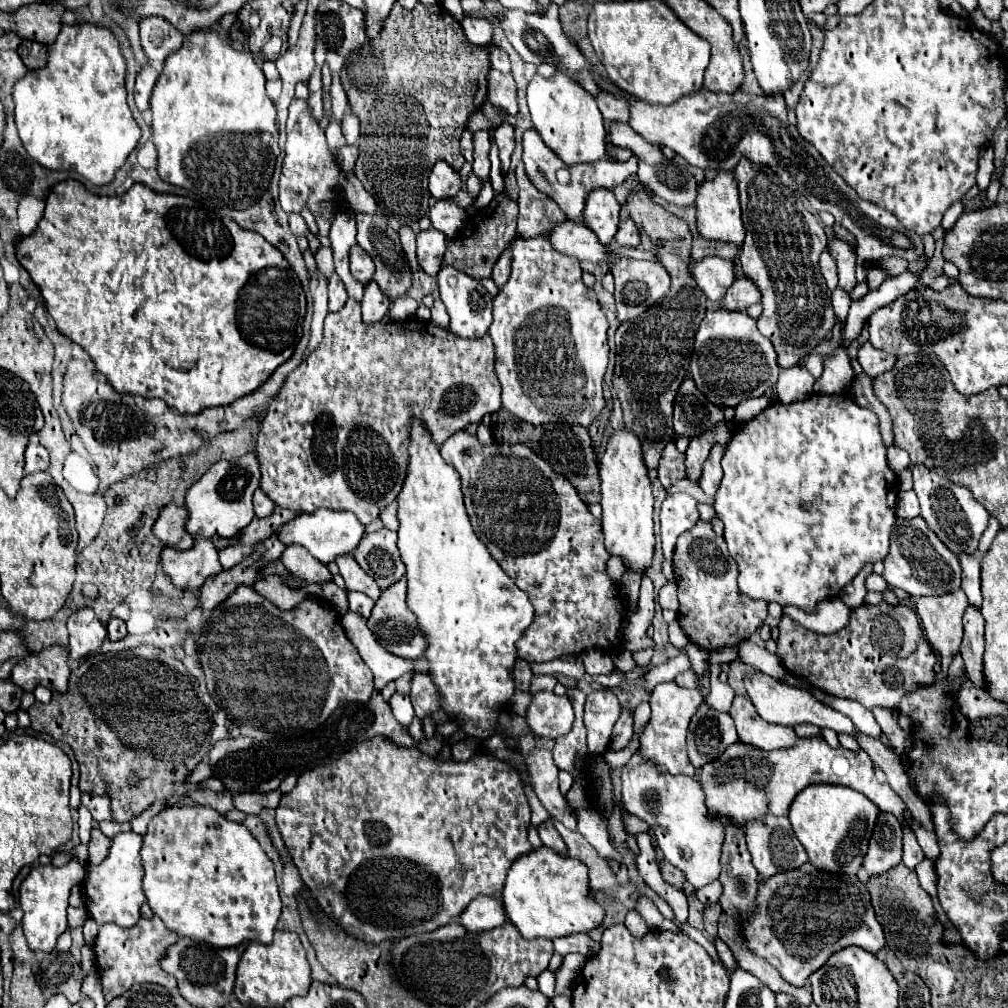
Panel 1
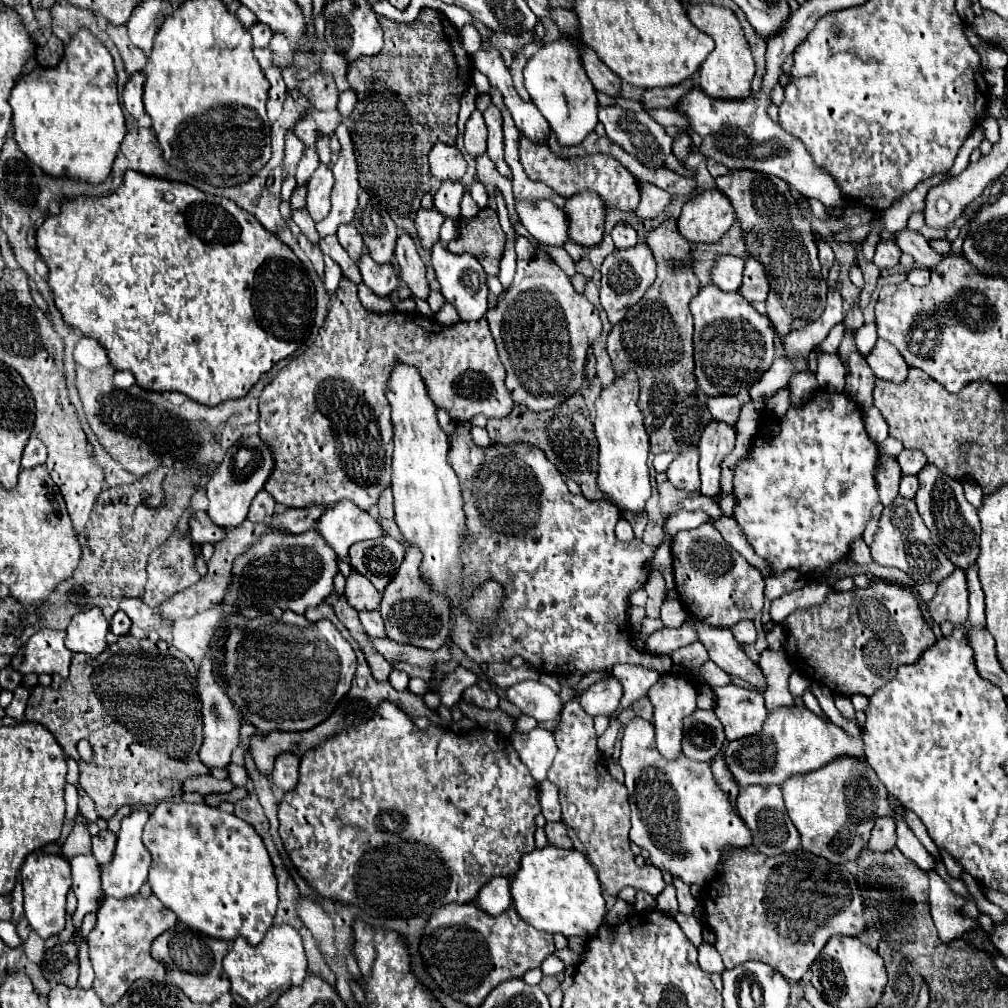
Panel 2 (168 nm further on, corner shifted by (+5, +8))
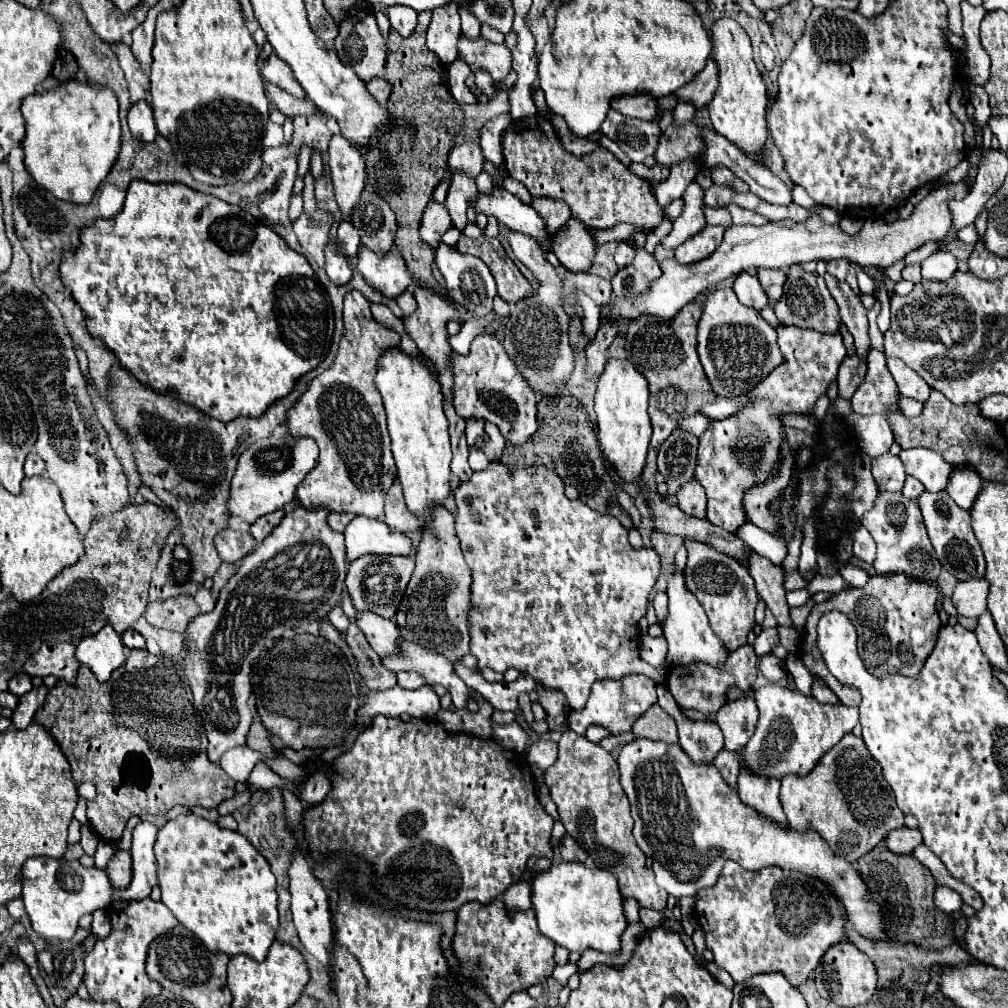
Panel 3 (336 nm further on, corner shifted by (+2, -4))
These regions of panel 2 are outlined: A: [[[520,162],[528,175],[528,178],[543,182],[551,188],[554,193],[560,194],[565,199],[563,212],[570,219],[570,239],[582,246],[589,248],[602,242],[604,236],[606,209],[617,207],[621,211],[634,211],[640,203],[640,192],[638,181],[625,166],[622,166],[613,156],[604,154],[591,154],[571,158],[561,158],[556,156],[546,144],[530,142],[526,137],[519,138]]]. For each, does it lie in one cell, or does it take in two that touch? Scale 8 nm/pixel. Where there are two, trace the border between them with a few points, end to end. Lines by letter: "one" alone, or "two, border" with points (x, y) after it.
A: two, border (565, 199), (582, 189), (592, 189), (607, 206)

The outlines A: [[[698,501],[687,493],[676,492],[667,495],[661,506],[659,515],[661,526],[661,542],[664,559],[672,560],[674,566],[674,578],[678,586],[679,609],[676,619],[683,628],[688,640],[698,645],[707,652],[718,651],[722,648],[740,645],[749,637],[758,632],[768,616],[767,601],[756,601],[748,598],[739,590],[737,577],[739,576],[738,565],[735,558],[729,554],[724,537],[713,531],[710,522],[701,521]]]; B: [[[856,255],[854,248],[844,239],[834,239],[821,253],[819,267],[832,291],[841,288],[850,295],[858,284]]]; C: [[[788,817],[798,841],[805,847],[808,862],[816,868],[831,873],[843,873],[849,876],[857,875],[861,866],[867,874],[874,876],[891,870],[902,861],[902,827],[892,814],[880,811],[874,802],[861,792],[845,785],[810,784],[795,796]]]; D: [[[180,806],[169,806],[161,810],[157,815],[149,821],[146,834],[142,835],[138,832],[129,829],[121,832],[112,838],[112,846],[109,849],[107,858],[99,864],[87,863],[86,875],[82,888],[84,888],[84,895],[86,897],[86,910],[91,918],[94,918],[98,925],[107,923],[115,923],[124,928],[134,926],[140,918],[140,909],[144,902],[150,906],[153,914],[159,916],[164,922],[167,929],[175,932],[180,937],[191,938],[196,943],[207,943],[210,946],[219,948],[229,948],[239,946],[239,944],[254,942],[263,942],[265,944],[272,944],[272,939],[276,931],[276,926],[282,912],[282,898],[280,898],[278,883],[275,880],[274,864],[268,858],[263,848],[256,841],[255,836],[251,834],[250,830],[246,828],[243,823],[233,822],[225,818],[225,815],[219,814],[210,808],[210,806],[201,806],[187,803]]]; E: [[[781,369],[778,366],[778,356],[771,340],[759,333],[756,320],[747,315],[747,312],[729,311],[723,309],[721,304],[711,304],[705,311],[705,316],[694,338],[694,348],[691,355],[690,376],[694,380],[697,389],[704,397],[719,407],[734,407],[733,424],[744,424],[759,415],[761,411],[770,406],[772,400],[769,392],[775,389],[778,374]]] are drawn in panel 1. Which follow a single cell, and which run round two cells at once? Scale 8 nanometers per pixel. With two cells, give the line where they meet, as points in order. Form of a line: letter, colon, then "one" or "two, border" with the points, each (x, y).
A: two, border (699, 518), (676, 540), (672, 559)
B: two, border (828, 249), (835, 261), (838, 287)
C: two, border (880, 811), (874, 823), (872, 834), (866, 843), (862, 865)
D: two, border (143, 835), (142, 846), (139, 852), (143, 869), (141, 887), (146, 901)
E: two, border (768, 394), (743, 399), (733, 406)

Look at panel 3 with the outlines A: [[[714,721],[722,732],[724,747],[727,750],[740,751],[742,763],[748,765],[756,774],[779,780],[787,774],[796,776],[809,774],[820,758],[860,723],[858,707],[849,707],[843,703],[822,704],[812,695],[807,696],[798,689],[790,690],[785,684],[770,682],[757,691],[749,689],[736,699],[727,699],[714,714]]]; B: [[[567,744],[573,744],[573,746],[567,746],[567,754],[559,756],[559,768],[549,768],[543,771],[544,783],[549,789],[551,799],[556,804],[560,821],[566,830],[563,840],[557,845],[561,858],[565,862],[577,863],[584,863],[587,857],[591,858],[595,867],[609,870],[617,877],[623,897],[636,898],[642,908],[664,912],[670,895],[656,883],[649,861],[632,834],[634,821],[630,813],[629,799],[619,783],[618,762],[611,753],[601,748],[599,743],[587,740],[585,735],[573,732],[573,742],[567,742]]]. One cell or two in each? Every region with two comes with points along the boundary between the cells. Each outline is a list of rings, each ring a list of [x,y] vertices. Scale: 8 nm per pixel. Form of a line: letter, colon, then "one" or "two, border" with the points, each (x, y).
A: two, border (755, 691), (757, 720), (753, 735), (740, 751)
B: two, border (566, 834), (571, 836), (588, 856)

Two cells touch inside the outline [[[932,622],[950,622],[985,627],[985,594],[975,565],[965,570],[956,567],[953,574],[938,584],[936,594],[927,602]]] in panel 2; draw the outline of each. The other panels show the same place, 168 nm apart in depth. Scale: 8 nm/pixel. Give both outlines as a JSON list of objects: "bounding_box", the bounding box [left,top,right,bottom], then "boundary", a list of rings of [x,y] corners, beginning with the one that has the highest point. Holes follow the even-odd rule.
[{"bounding_box":[965,565,985,627],"boundary":[[[975,565],[965,568],[967,590],[969,593],[969,614],[966,625],[985,627],[985,594]]]},{"bounding_box":[927,567,969,627],"boundary":[[[956,567],[953,574],[938,584],[936,594],[927,604],[932,622],[938,625],[950,622],[954,627],[966,624],[969,614],[969,593],[965,570]]]}]

